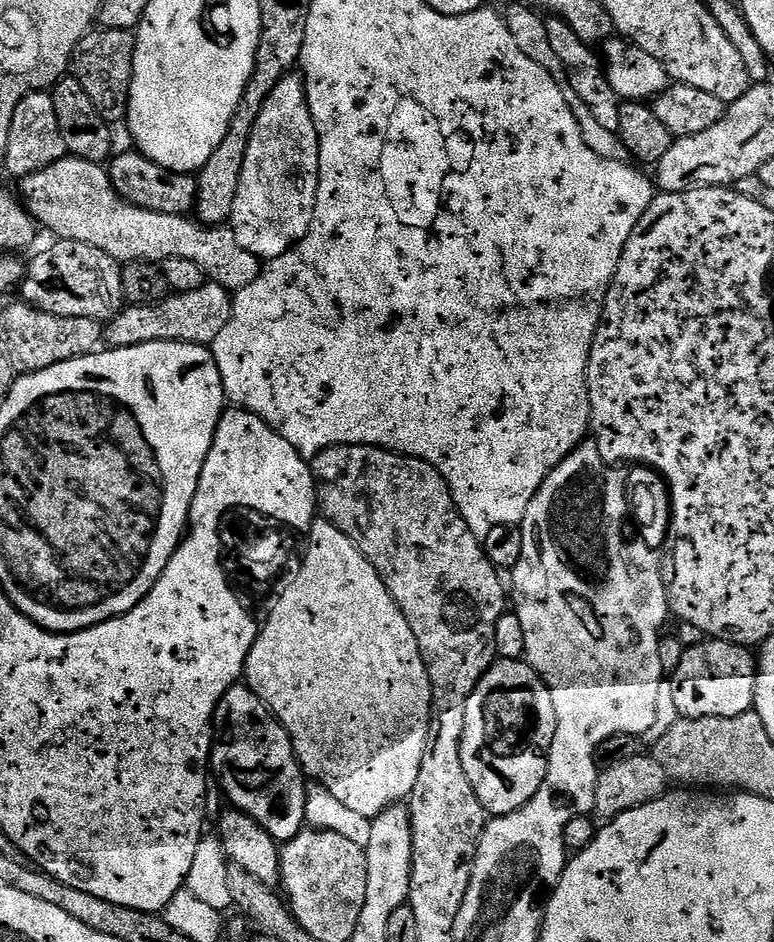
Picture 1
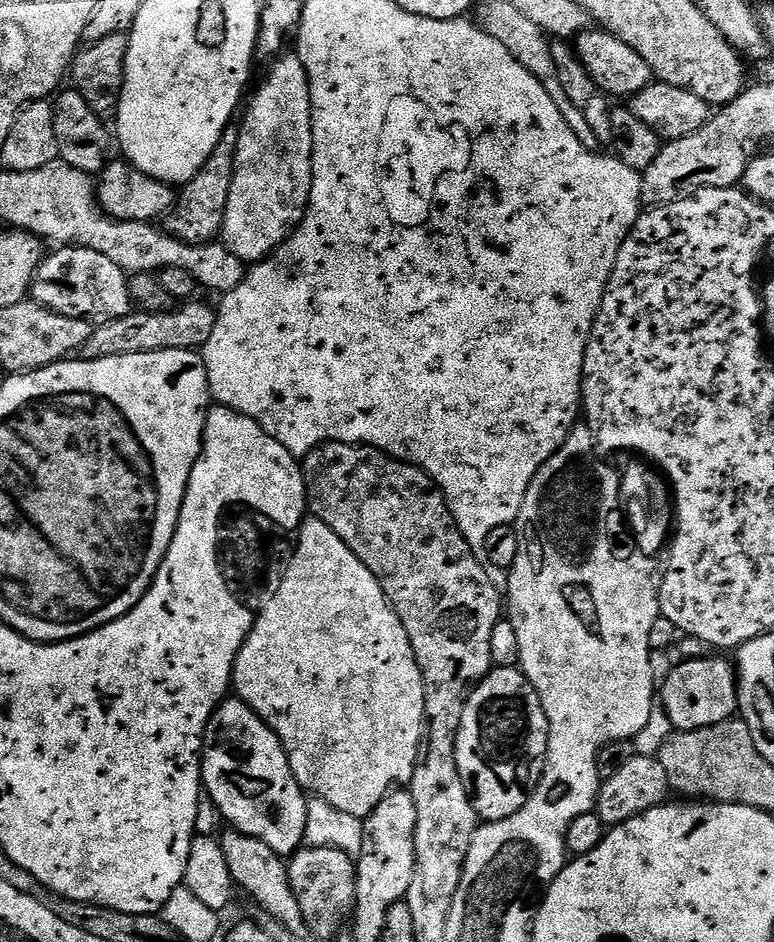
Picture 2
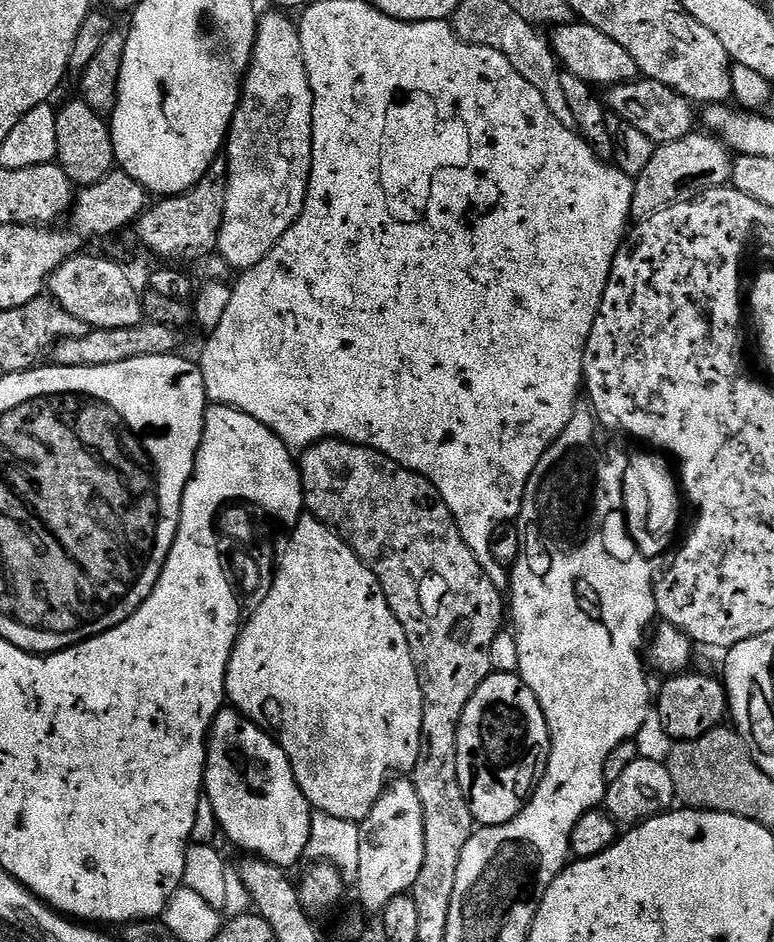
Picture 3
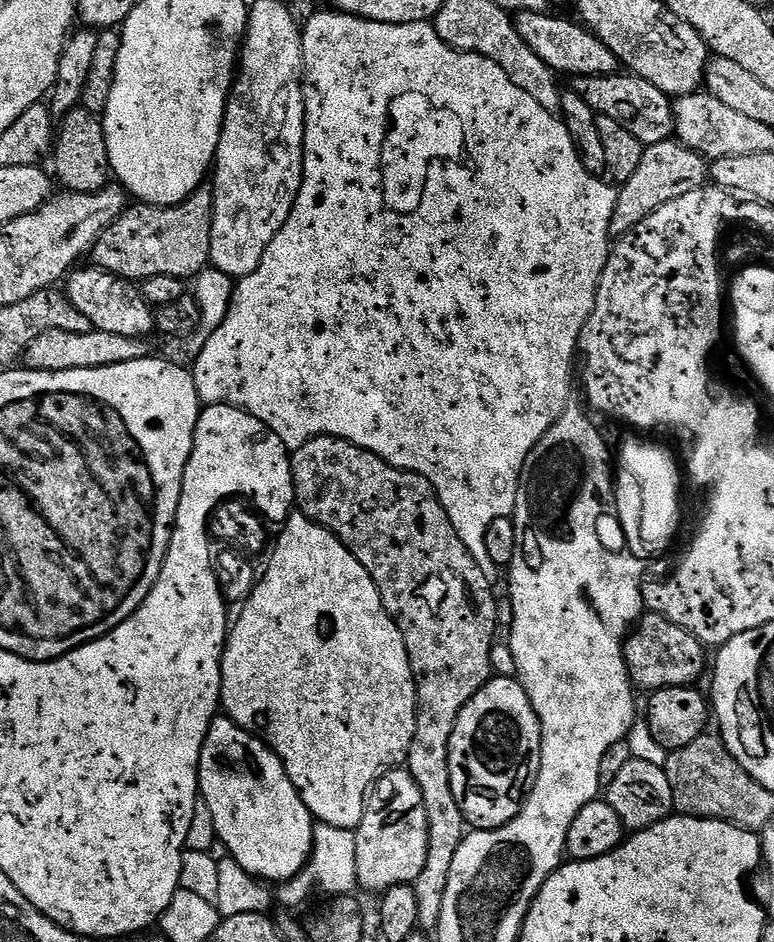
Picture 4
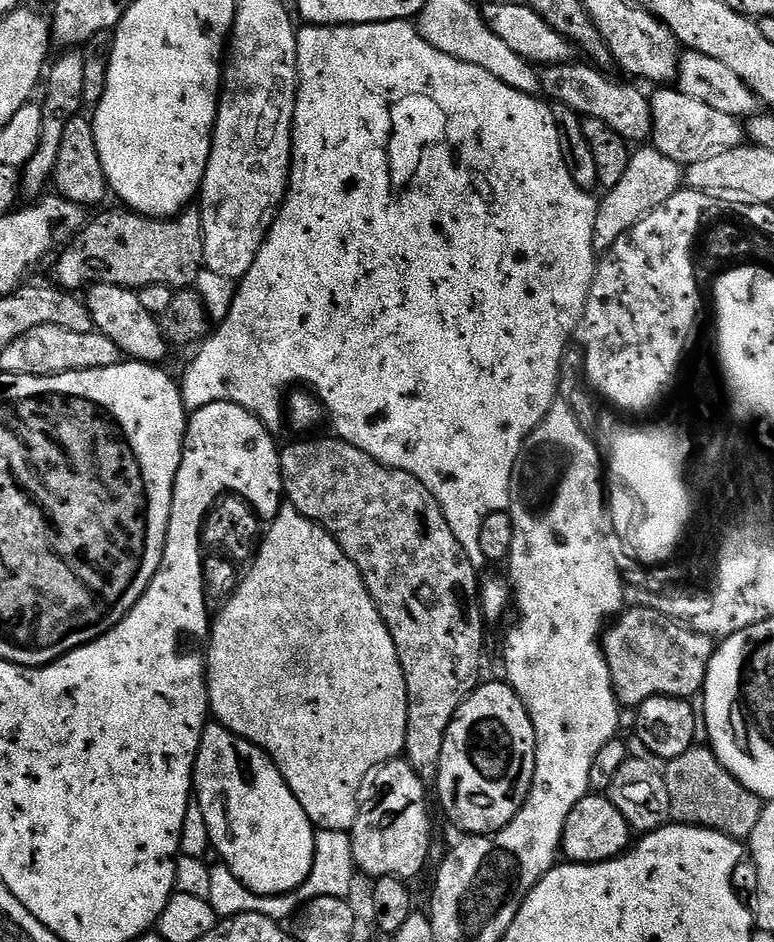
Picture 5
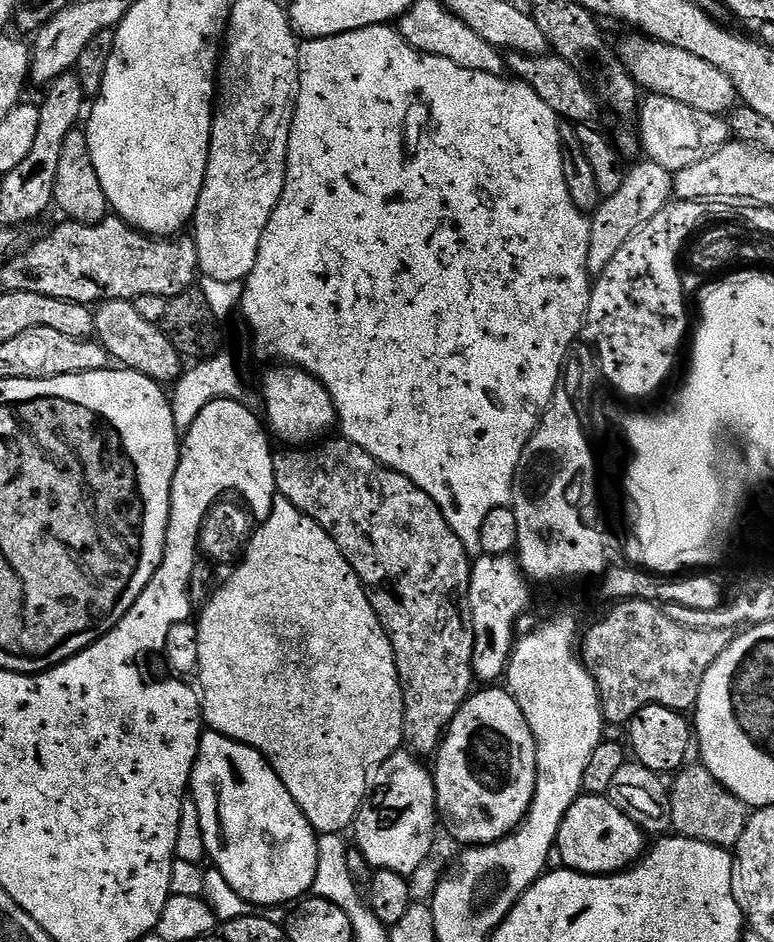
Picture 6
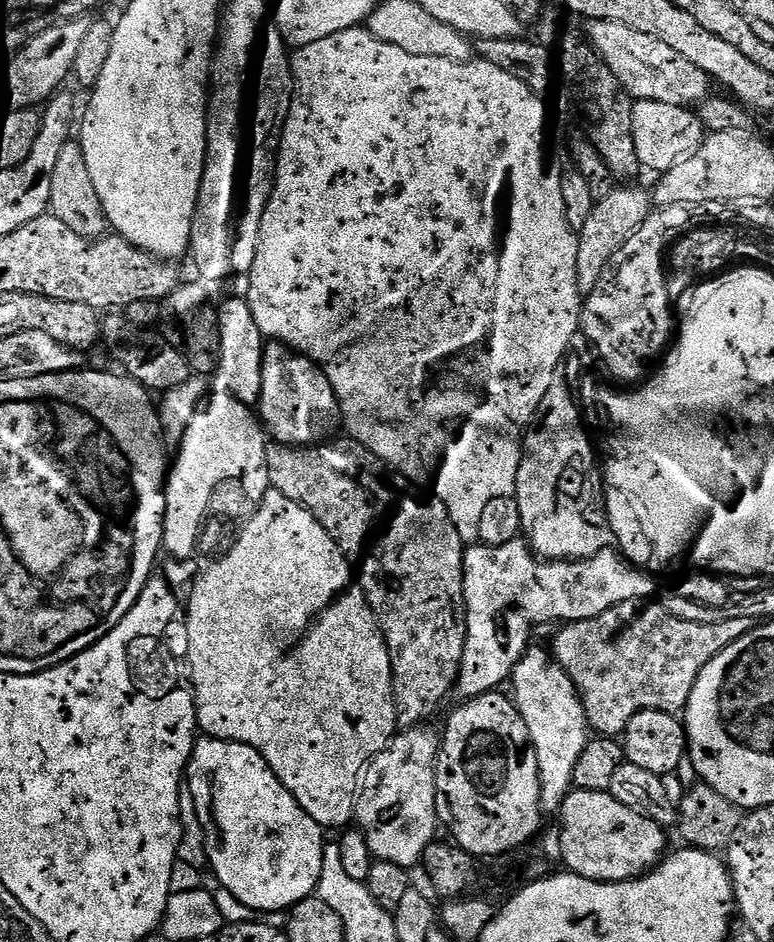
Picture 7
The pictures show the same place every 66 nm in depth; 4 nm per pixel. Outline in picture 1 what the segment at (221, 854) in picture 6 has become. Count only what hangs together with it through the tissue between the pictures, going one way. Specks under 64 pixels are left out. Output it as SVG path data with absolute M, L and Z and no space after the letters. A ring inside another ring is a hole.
M241 682L226 690L216 708L210 768L215 779L216 776L220 779L221 790L228 795L228 804L252 818L277 842L293 840L299 832L305 831L306 780L300 763L296 760L296 751L292 749L292 739L288 737L287 730L280 725L275 714L260 701L258 694L248 689L247 683Z

